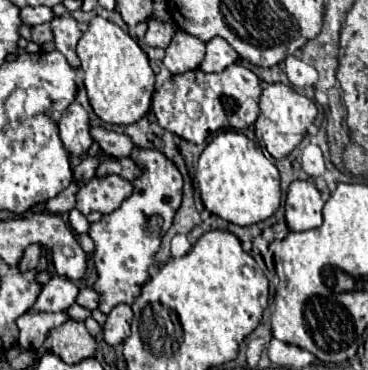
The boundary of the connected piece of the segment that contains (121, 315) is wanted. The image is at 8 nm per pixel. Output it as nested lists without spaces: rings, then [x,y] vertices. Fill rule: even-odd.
[[[119,304],[117,308],[113,308],[111,314],[107,316],[105,326],[103,326],[105,342],[115,346],[115,344],[121,344],[123,340],[127,340],[131,334],[131,318],[133,318],[131,306]]]

